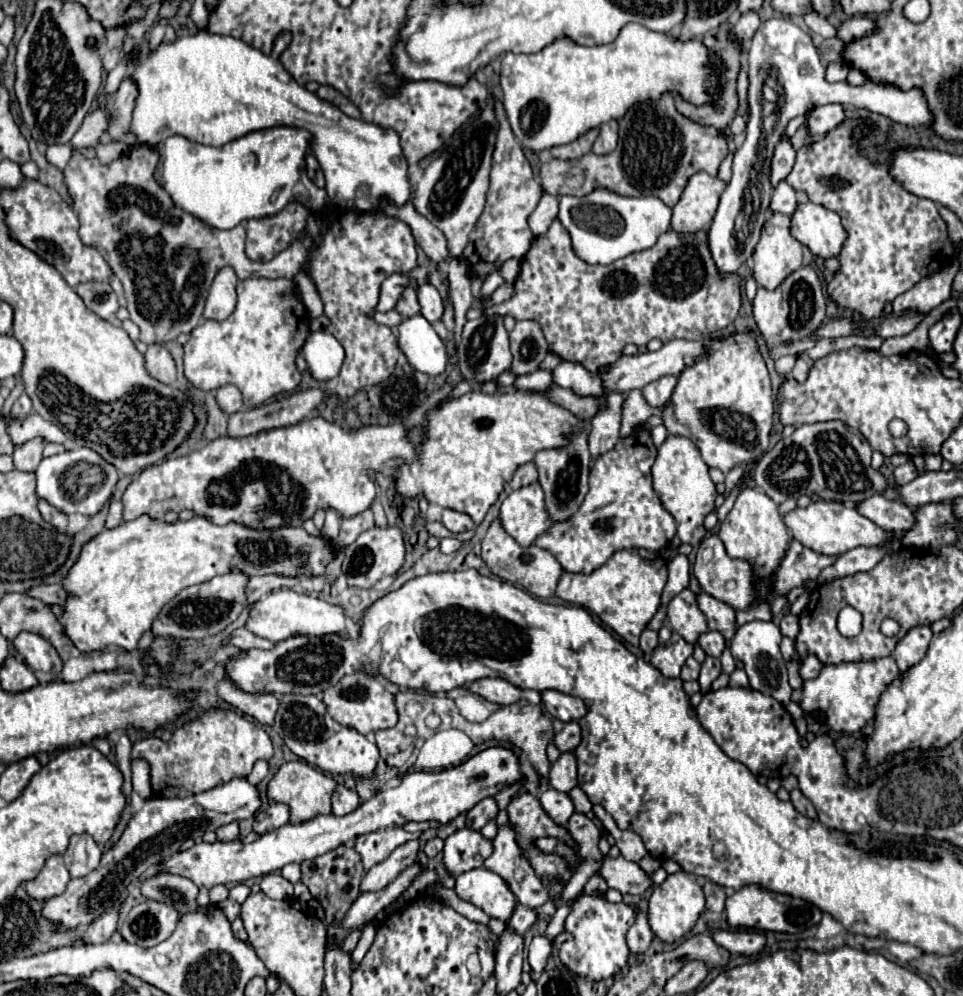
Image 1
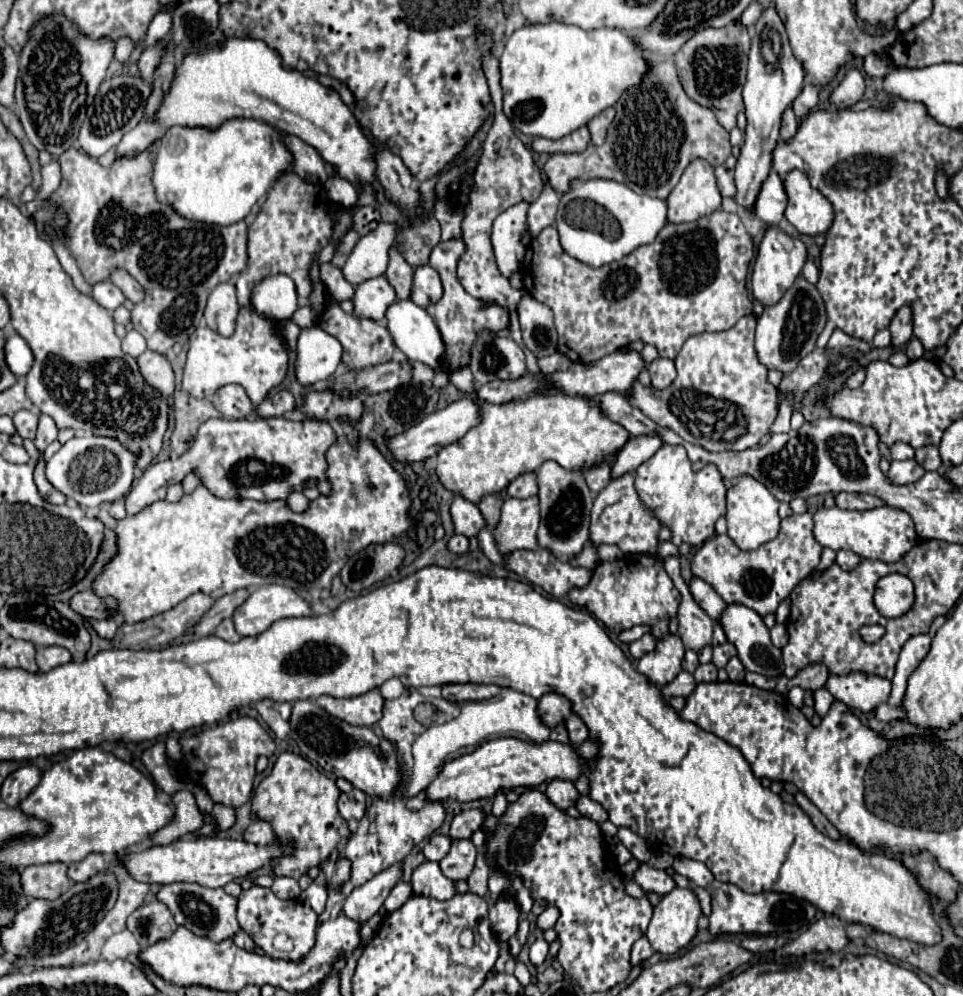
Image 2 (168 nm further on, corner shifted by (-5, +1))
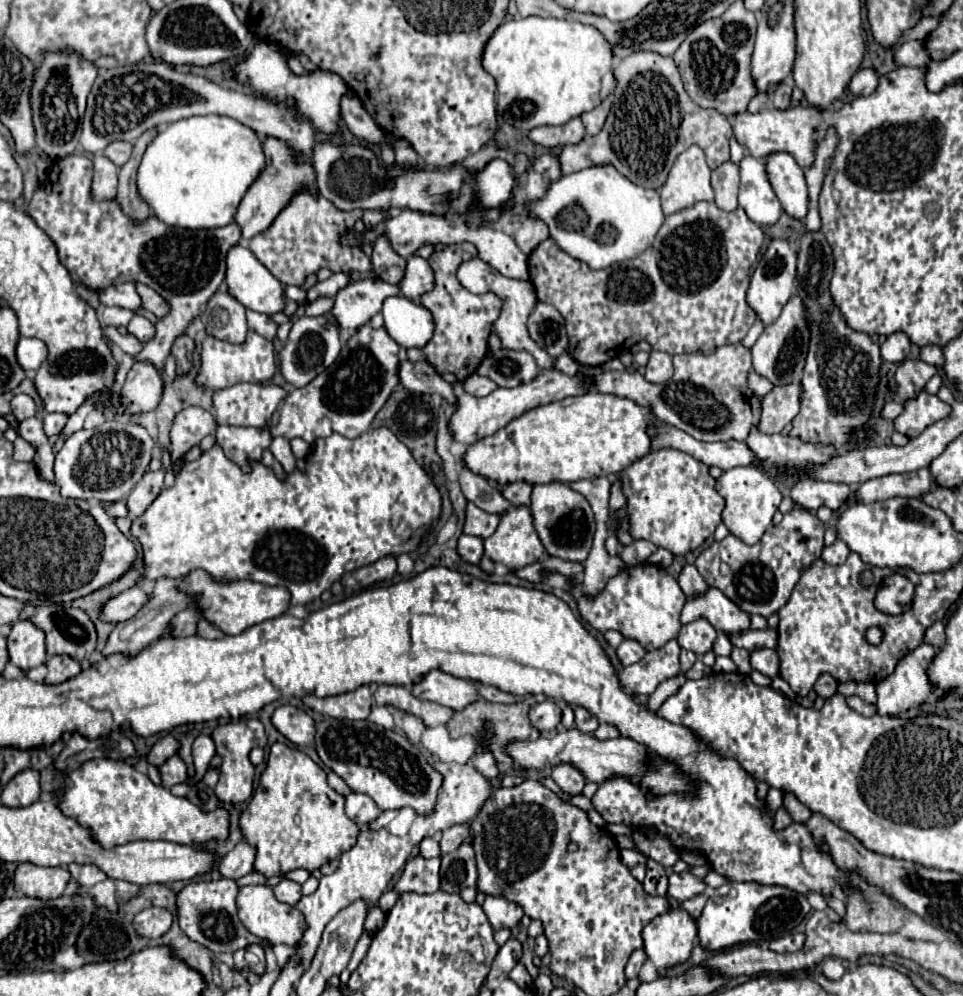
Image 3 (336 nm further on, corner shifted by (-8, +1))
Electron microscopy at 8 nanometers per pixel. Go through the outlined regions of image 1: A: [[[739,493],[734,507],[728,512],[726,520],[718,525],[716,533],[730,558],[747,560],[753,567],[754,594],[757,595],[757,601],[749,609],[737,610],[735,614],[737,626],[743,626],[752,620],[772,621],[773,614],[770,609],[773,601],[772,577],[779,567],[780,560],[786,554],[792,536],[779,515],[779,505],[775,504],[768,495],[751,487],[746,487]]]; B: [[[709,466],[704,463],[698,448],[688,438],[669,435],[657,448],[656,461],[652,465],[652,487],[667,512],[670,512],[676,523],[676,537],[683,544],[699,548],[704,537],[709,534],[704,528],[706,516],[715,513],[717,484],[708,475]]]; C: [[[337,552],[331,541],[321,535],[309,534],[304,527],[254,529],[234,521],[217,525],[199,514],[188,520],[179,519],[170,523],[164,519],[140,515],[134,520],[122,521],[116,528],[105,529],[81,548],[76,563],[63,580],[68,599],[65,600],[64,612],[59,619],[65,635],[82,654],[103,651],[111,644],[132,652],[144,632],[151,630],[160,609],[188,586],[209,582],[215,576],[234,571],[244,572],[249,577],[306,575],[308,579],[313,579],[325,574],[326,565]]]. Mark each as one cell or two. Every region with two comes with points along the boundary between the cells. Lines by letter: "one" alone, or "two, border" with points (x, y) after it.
A: one
B: one
C: one

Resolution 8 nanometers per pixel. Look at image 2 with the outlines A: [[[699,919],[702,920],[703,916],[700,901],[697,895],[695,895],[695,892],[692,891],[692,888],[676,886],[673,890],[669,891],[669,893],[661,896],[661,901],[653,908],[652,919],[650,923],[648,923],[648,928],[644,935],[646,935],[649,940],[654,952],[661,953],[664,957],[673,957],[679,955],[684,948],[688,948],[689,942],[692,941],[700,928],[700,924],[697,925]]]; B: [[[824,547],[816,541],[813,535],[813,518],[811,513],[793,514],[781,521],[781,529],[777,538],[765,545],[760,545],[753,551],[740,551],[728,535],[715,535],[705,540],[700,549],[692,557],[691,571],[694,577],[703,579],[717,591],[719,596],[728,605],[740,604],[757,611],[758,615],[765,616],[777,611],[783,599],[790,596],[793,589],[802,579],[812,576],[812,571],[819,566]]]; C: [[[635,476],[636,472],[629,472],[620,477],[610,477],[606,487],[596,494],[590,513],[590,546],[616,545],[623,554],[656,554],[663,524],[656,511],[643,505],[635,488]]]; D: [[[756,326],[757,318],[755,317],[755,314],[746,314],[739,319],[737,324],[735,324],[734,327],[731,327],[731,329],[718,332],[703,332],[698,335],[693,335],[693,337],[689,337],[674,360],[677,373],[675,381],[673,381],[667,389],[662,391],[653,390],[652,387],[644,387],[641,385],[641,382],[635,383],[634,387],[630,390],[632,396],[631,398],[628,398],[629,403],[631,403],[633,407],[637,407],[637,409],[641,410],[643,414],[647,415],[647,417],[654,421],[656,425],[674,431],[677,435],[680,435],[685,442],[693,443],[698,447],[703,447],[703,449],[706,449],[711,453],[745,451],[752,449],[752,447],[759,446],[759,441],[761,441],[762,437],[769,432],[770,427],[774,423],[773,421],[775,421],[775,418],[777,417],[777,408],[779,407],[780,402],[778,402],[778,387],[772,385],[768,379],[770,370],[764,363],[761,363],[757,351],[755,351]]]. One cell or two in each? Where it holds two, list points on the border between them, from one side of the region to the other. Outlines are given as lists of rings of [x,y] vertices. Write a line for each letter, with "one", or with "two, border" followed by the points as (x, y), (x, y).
A: one
B: one
C: one
D: one

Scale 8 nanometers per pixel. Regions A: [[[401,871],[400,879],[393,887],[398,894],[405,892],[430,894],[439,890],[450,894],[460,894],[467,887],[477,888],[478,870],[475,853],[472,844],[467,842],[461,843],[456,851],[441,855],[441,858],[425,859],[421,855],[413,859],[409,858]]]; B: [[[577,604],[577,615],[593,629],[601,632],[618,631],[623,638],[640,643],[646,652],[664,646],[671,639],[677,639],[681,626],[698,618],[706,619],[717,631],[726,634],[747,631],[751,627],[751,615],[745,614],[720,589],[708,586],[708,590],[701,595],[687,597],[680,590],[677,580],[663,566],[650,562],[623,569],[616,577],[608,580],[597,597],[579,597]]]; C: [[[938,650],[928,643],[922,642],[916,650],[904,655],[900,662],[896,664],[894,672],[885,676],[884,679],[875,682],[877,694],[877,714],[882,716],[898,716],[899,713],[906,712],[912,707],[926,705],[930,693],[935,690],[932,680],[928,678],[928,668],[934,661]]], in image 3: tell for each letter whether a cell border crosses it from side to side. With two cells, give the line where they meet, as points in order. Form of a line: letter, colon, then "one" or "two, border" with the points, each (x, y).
A: two, border (441, 858), (438, 869), (440, 889)
B: two, border (687, 597), (680, 612), (680, 622), (682, 624)
C: one

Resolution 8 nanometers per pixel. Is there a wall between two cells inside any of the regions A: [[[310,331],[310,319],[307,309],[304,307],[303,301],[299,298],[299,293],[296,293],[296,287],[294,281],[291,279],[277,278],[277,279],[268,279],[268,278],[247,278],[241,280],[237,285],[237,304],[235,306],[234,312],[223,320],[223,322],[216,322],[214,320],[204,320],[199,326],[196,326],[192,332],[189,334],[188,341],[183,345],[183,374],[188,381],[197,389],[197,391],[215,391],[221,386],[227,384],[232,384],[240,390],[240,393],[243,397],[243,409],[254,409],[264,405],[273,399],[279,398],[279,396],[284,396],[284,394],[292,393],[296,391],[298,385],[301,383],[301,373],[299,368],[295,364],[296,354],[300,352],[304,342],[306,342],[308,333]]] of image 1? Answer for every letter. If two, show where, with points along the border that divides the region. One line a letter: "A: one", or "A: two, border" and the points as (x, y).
A: one

